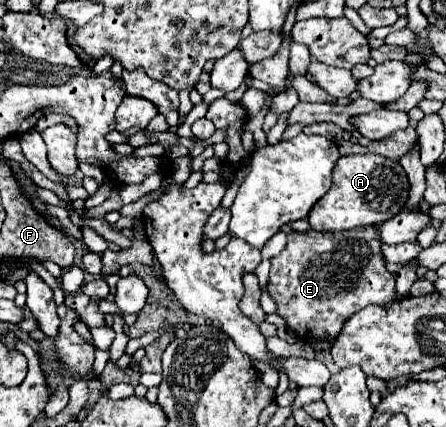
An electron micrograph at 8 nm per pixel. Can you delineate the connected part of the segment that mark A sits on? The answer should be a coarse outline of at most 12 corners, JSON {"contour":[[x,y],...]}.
{"contour":[[346,155],[312,207],[314,231],[380,225],[408,201],[402,165]]}

